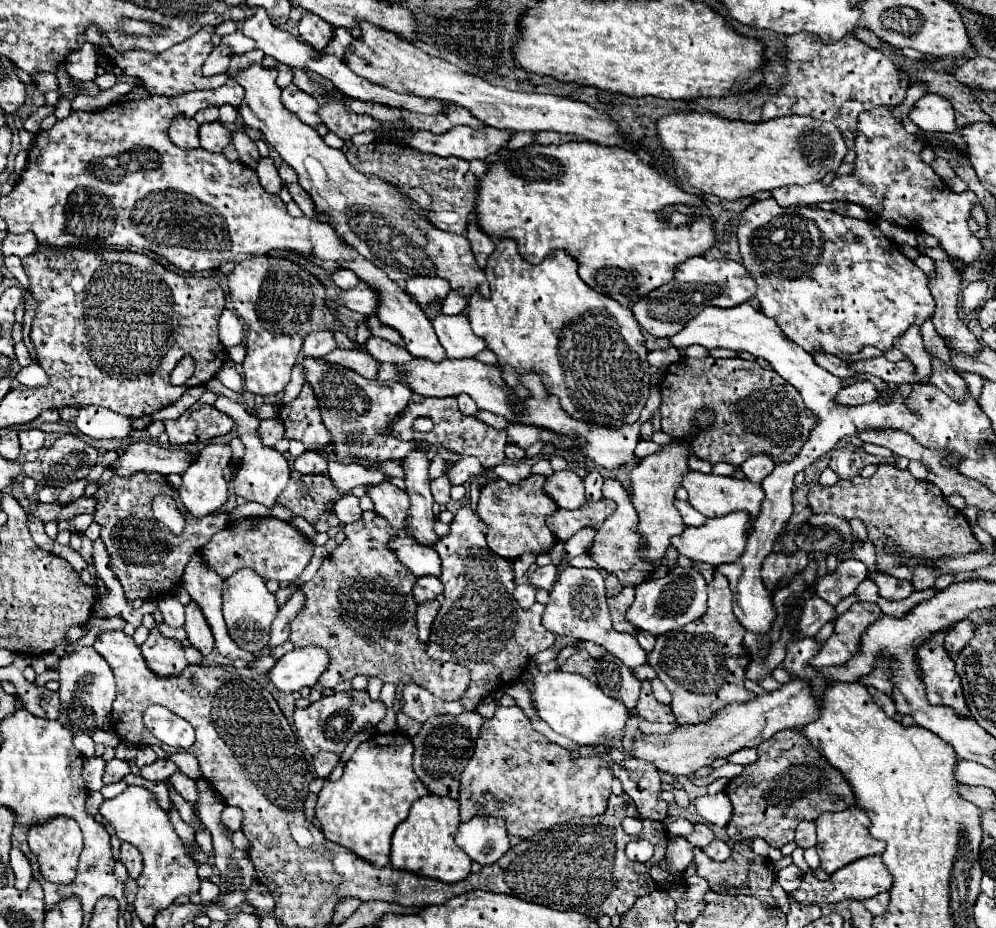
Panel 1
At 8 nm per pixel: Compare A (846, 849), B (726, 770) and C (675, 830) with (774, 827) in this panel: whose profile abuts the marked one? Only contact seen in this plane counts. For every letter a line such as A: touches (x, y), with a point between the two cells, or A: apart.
A: touches (833, 811)
B: touches (738, 774)
C: apart

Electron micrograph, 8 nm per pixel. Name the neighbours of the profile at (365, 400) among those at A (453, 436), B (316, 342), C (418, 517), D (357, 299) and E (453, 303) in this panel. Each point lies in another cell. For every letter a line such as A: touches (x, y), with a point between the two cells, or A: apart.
A: touches (401, 438)
B: touches (311, 357)
C: touches (416, 448)
D: apart
E: apart

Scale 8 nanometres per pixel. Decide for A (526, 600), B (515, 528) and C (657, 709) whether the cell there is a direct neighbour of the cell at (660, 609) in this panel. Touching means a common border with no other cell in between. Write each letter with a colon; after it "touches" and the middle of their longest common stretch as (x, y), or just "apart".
A: apart
B: apart
C: apart

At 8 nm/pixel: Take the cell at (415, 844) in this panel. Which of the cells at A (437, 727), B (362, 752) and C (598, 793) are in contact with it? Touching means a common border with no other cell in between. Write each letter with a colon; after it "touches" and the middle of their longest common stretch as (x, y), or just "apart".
A: touches (444, 795)
B: touches (400, 822)
C: touches (459, 810)

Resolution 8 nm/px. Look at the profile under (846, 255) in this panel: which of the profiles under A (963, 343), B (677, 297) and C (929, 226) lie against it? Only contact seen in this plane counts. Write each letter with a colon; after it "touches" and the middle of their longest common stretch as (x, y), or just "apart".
A: touches (932, 296)
B: touches (752, 276)
C: touches (792, 205)

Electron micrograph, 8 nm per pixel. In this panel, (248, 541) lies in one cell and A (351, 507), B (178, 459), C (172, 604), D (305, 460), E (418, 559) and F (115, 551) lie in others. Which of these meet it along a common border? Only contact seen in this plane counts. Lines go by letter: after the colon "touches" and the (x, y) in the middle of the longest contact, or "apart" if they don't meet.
A: apart
B: apart
C: apart
D: apart
E: apart
F: touches (215, 534)

